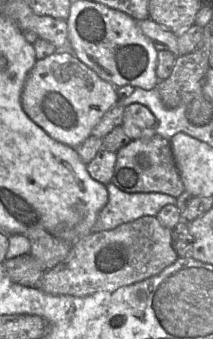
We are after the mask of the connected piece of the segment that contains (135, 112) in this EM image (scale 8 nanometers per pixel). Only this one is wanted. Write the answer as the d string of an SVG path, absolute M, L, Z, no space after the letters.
M133 103L125 107L122 127L132 139L149 139L157 134L157 120L149 108Z

